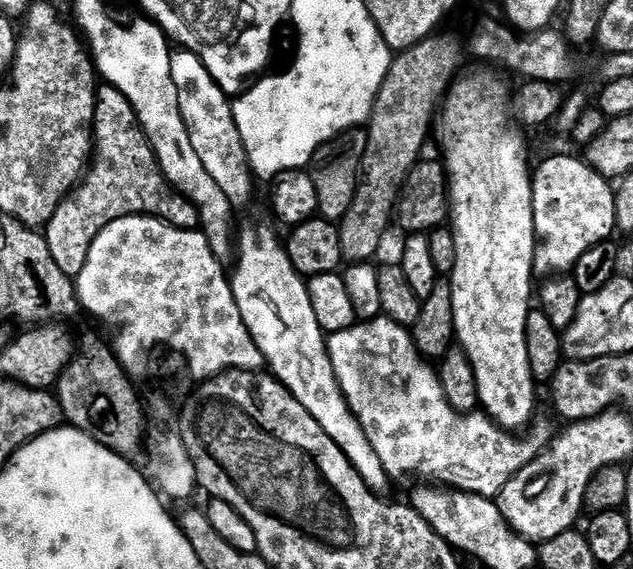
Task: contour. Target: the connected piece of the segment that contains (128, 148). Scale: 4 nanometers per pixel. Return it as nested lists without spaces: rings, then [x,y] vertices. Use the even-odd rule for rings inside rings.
[[[103,85],[95,92],[93,158],[81,182],[60,203],[45,228],[49,253],[53,253],[57,269],[72,277],[79,276],[81,269],[85,269],[85,257],[89,257],[89,245],[93,245],[97,233],[101,233],[105,225],[130,215],[154,215],[186,231],[199,227],[197,209],[167,182],[129,101],[117,88]]]

